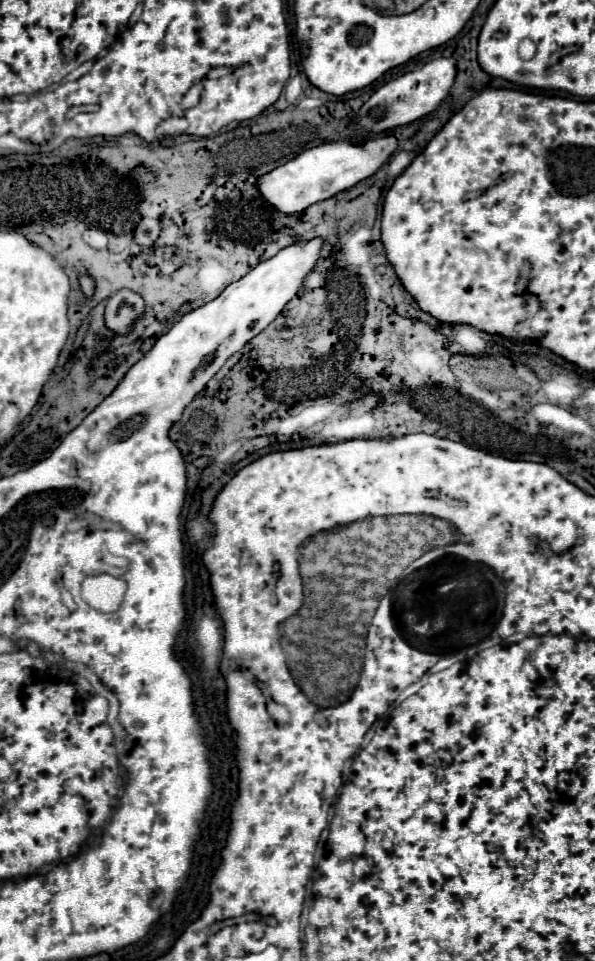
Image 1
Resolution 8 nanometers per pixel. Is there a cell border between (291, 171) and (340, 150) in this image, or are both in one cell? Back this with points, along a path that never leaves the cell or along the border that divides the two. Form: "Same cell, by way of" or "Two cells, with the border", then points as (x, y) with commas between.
Same cell, by way of (315, 171)

